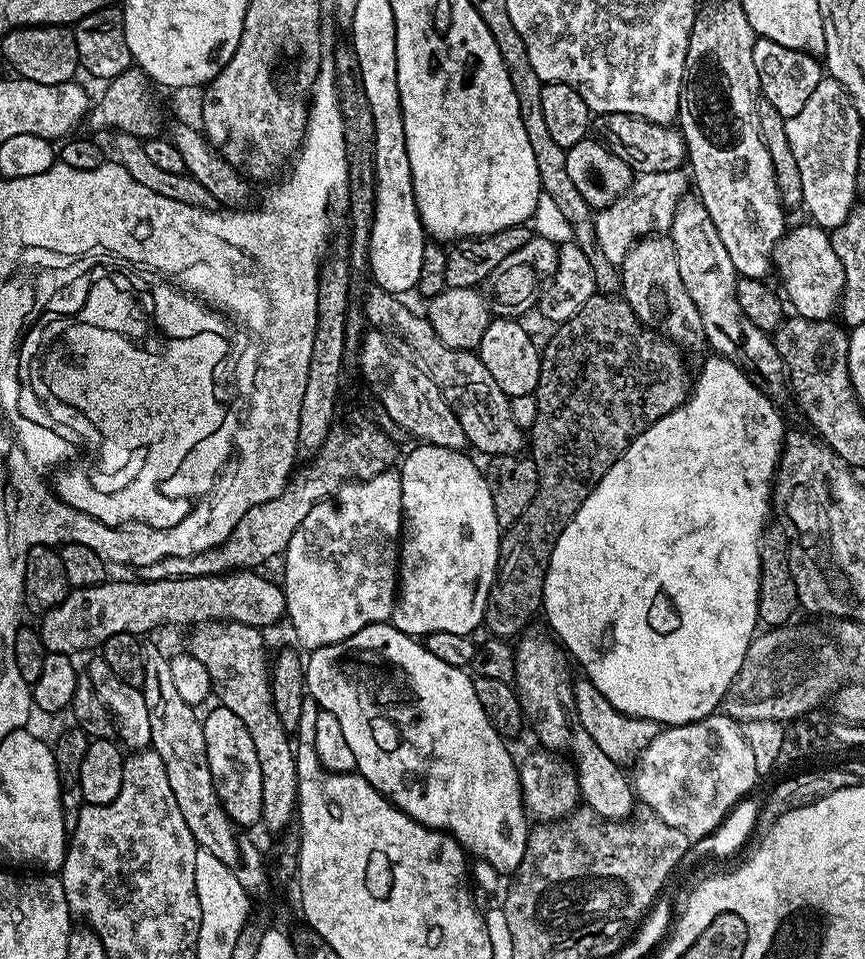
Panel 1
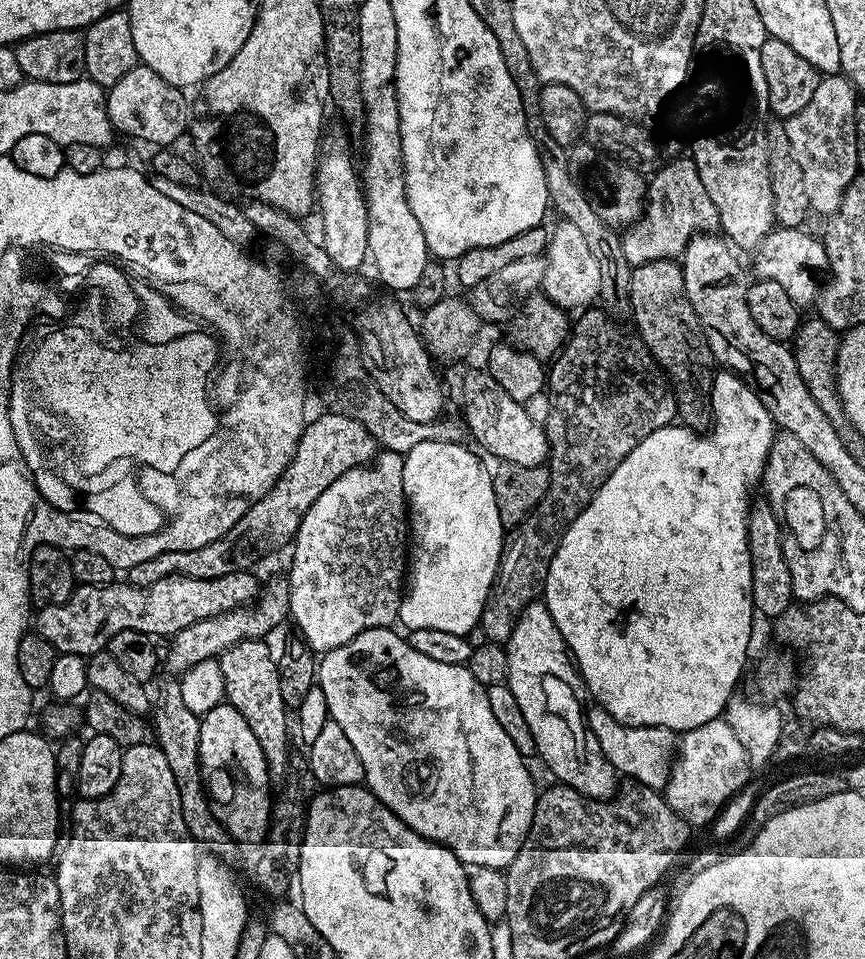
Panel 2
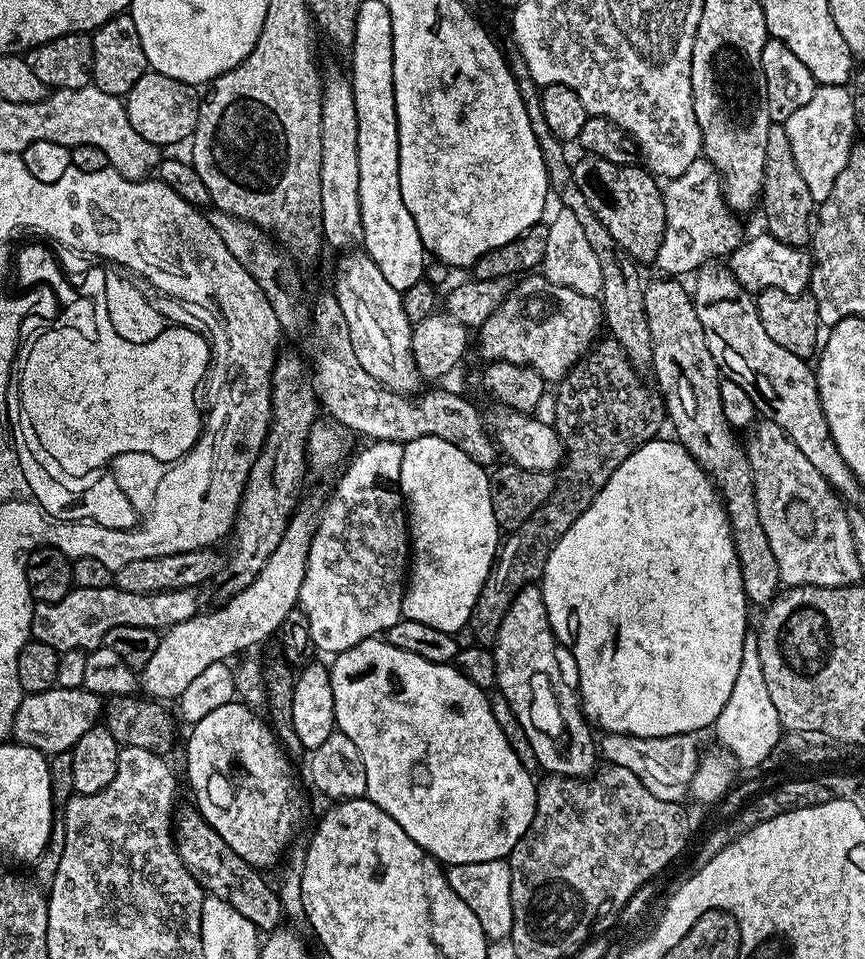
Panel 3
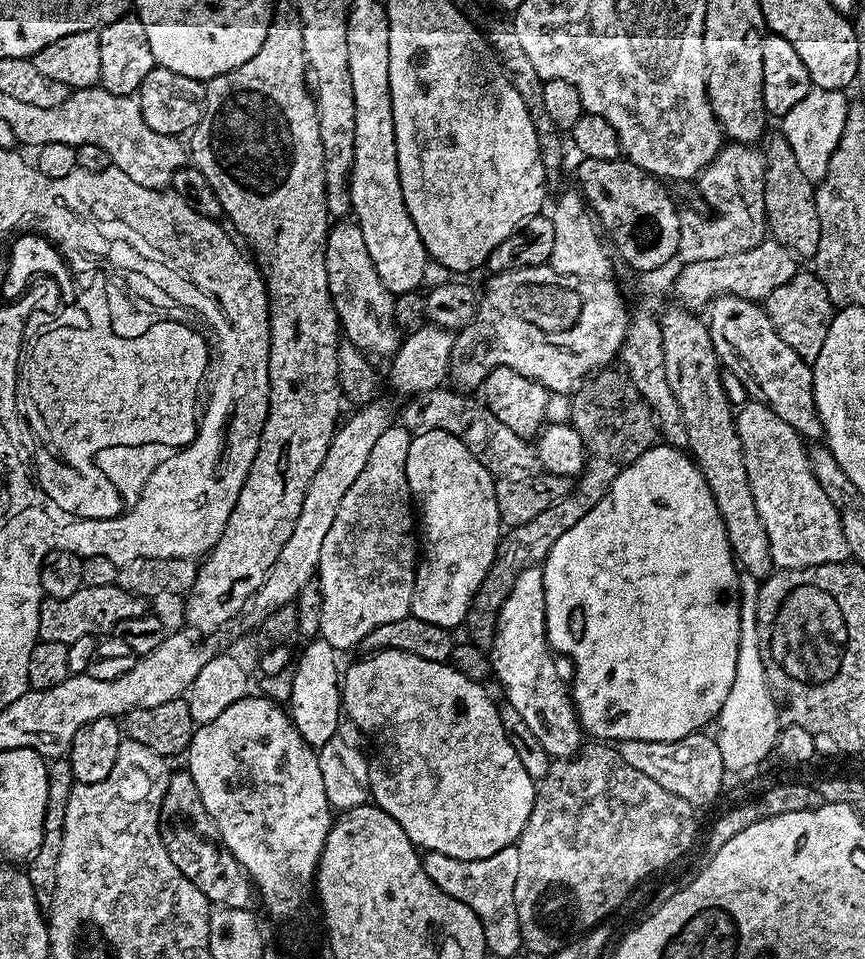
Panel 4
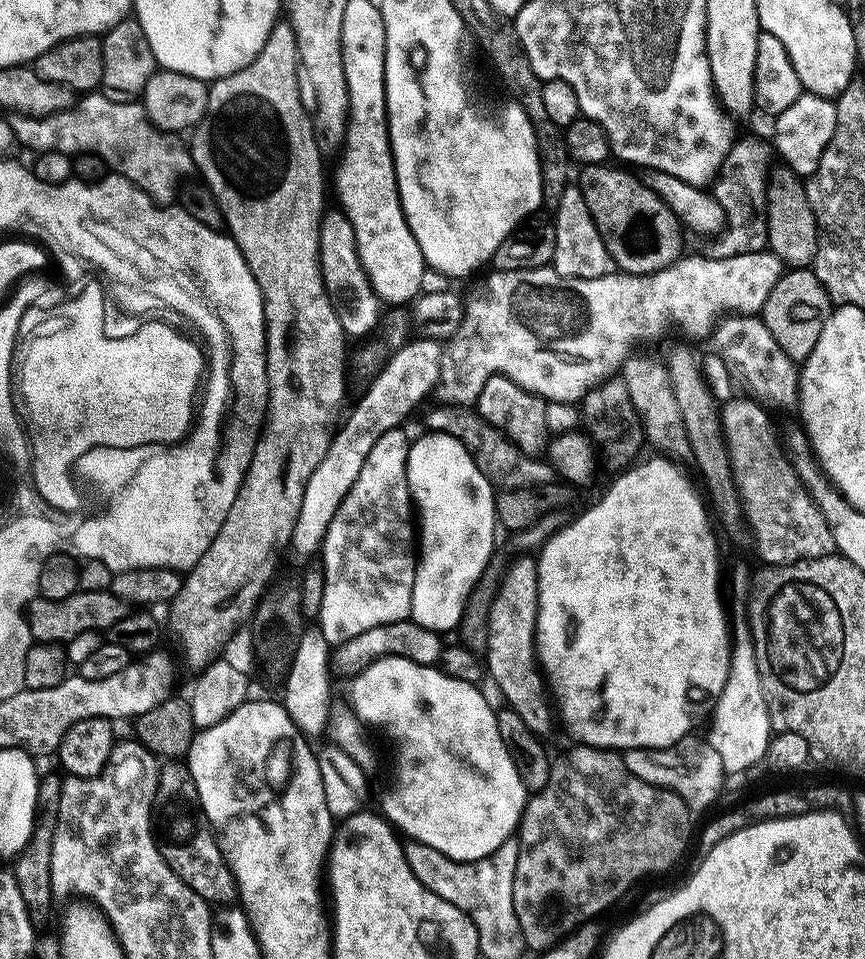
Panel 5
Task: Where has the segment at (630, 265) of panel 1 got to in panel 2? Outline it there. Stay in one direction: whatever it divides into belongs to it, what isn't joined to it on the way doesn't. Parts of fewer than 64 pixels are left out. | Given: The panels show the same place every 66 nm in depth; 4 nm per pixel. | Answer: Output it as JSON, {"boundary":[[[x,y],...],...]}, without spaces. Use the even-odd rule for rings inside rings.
{"boundary":[[[651,260],[648,264],[635,265],[631,271],[630,317],[632,316],[633,322],[636,323],[635,331],[638,333],[638,338],[648,347],[648,353],[656,359],[660,371],[667,376],[669,384],[672,385],[672,392],[676,395],[676,411],[679,419],[685,425],[700,426],[696,424],[702,423],[703,420],[705,423],[710,412],[714,361],[710,346],[706,342],[706,334],[698,322],[698,314],[694,314],[694,306],[690,306],[690,298],[686,298],[684,269],[673,260]]]}

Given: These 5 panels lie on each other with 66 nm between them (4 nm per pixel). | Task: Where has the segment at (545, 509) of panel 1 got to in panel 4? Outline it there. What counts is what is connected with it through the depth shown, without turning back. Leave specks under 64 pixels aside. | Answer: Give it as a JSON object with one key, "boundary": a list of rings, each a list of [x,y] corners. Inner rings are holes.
{"boundary":[[[601,370],[583,386],[576,389],[572,400],[570,424],[576,428],[584,443],[585,458],[583,472],[575,481],[570,493],[570,502],[561,502],[542,510],[526,526],[511,529],[498,545],[496,559],[492,561],[486,578],[478,586],[472,599],[472,607],[464,615],[463,627],[467,629],[467,639],[474,646],[491,649],[496,636],[496,622],[502,602],[506,600],[514,578],[523,568],[539,565],[548,552],[585,516],[591,508],[598,506],[600,499],[608,495],[608,487],[618,478],[623,468],[628,468],[657,439],[657,427],[651,408],[635,390],[623,371]]]}

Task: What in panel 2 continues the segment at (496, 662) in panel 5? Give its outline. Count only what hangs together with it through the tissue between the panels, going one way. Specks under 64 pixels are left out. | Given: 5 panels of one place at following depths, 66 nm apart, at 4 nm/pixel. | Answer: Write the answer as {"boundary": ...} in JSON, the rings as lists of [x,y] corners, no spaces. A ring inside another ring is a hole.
{"boundary":[[[543,599],[535,600],[526,606],[514,626],[510,638],[504,644],[504,653],[508,663],[508,679],[506,681],[510,694],[514,694],[518,702],[518,710],[522,710],[522,718],[526,718],[526,726],[530,726],[530,734],[536,743],[536,756],[550,771],[556,775],[559,783],[572,788],[578,794],[590,800],[607,800],[618,792],[618,773],[606,754],[602,754],[602,746],[592,737],[586,723],[586,712],[580,709],[578,688],[578,672],[570,659],[568,645],[564,643],[562,634],[550,614],[548,605]]]}

